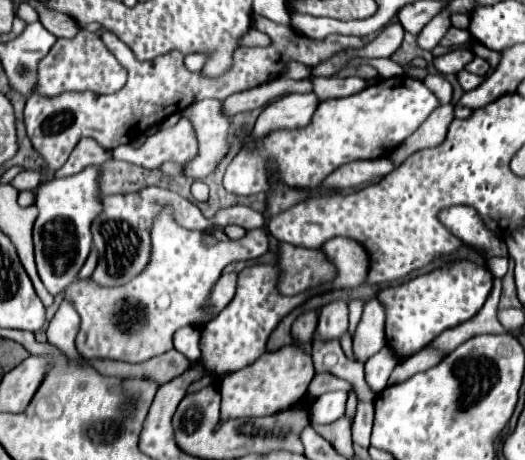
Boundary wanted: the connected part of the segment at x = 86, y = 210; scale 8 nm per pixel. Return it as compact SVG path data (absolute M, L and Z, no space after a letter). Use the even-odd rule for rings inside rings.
M87 167L73 177L45 181L37 189L35 205L39 207L39 217L33 229L35 259L39 277L51 295L61 295L67 285L77 279L77 273L91 251L89 225L93 217L101 213L101 203L97 199L97 179L99 167Z

